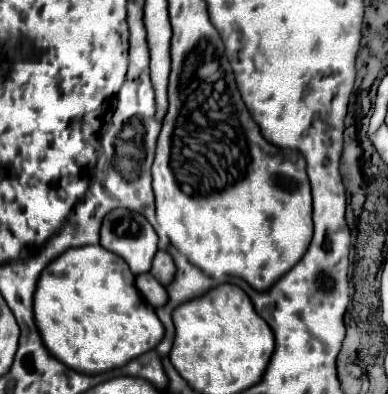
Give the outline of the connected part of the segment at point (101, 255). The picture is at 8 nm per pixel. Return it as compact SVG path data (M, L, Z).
M102 246L70 248L44 268L34 294L34 320L48 352L82 374L100 374L122 368L130 360L154 350L164 338L164 326L158 320L156 310L140 296L128 264Z

